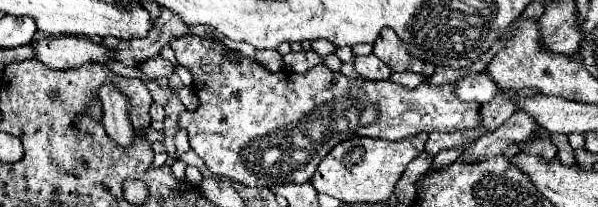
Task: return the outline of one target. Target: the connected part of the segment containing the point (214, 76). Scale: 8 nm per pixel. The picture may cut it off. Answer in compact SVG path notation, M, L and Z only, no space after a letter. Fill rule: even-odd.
M187 33L187 35L181 35L181 37L173 37L169 41L171 49L175 51L175 57L177 57L177 63L181 67L187 67L193 75L193 89L199 97L199 107L195 111L185 111L179 115L179 127L183 127L187 131L187 137L189 137L189 145L191 149L205 161L205 165L209 167L211 173L215 175L223 175L223 177L229 177L229 179L235 179L243 185L249 185L249 187L273 187L273 185L285 185L285 183L307 183L311 179L311 175L317 171L317 165L319 161L341 141L345 139L353 139L353 137L373 137L373 139L385 139L385 141L399 141L399 139L405 139L409 135L415 135L415 133L431 133L431 131L463 131L463 129L477 129L481 127L481 121L479 121L479 109L481 105L473 105L467 103L467 101L461 101L455 93L453 93L453 85L427 85L427 83L421 83L419 87L415 89L407 89L407 87L401 87L393 81L367 81L367 79L357 79L357 77L347 77L343 73L335 73L331 71L329 67L325 65L317 65L317 67L311 67L309 71L305 73L293 73L293 71L277 71L277 73L271 73L269 69L265 69L257 59L253 57L241 57L241 59L231 59L229 57L229 49L225 45L221 45L217 39L205 39L205 37L199 37L199 35L193 35L193 33Z

